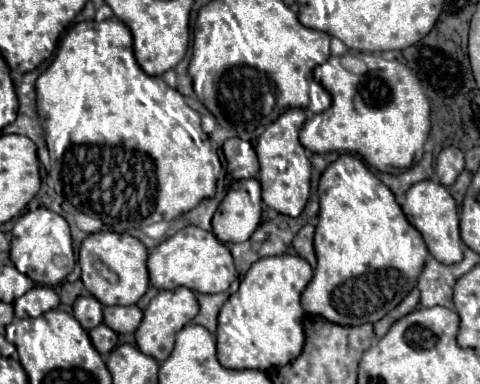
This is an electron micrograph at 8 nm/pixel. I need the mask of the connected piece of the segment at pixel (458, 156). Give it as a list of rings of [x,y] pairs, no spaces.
[[[448,146],[444,148],[436,158],[436,174],[440,178],[440,184],[450,186],[458,178],[458,174],[464,170],[464,152],[460,148]]]

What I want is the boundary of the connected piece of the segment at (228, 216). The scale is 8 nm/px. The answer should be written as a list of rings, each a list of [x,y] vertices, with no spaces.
[[[253,178],[235,181],[212,218],[212,232],[222,242],[246,242],[262,215],[260,183]]]

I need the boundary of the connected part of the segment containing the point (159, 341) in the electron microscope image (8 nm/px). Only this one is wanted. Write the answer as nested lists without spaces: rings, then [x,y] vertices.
[[[176,288],[176,290],[162,290],[158,292],[148,308],[144,310],[144,318],[136,330],[136,342],[138,342],[138,348],[152,356],[158,364],[162,364],[172,348],[174,348],[174,340],[176,340],[176,334],[182,330],[184,324],[188,324],[194,316],[198,314],[198,302],[196,302],[196,296],[192,290],[188,288]]]

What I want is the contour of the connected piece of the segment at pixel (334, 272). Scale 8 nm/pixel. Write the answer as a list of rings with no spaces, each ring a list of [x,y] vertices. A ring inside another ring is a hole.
[[[342,154],[332,162],[318,186],[320,209],[314,234],[317,264],[314,278],[302,292],[302,308],[340,326],[378,322],[416,286],[428,248],[406,220],[394,194],[360,158]]]

